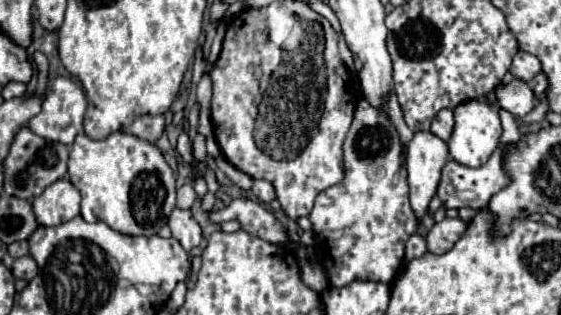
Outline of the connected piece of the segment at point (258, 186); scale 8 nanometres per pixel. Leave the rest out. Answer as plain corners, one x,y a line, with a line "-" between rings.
257,179
255,183
253,183
253,195
259,199
259,201
263,201
263,203
269,203
271,199
275,199
275,189
273,189
273,185
269,183
269,181
265,181
265,179

